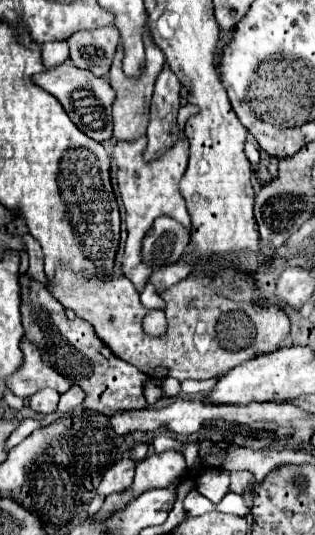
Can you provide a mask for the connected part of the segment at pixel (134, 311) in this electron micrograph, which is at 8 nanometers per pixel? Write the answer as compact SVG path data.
M31 241L27 253L29 275L43 281L63 307L73 309L77 317L89 321L113 355L135 365L141 373L147 373L147 377L175 377L179 381L213 379L215 375L225 373L225 369L235 367L239 361L285 347L285 339L289 335L287 315L273 305L257 301L259 295L253 289L253 279L247 273L227 269L217 273L215 279L211 279L211 275L189 275L187 279L169 287L161 293L167 303L167 335L149 337L141 327L141 319L147 309L141 305L139 293L127 277L103 279L97 283L75 277L69 269L59 269L55 275L55 285L51 285L43 273L43 253L39 243Z

